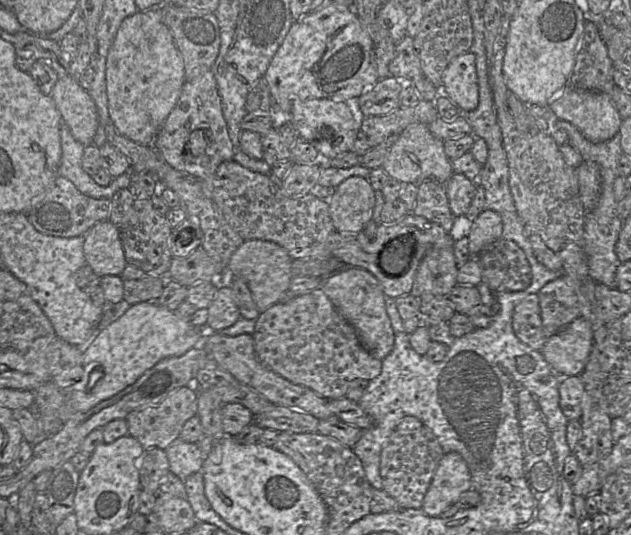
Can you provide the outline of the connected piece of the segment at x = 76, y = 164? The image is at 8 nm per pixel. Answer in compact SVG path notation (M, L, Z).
M62 118L60 138L62 156L59 174L69 179L80 192L92 198L111 200L118 190L130 187L131 171L114 178L108 186L98 185L93 177L84 171L82 157L86 146L73 137Z

